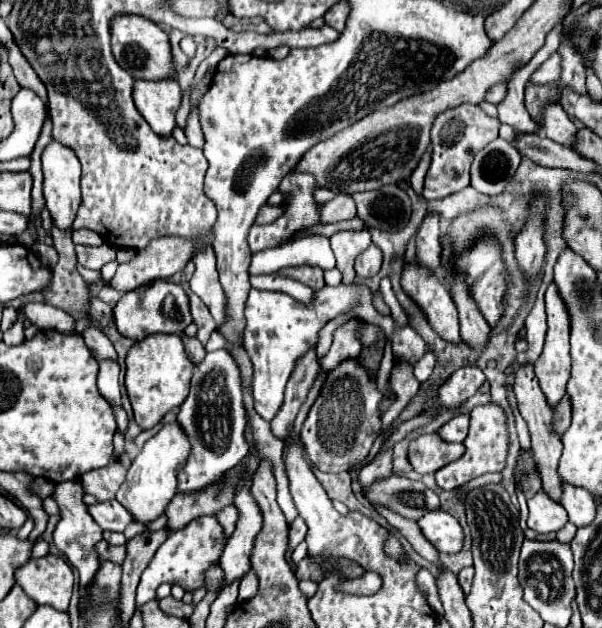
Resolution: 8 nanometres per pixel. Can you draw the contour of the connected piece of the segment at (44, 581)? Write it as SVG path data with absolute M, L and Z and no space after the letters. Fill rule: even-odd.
M46 555L22 565L16 571L16 583L38 605L50 605L58 611L66 611L72 597L74 575L62 557Z

